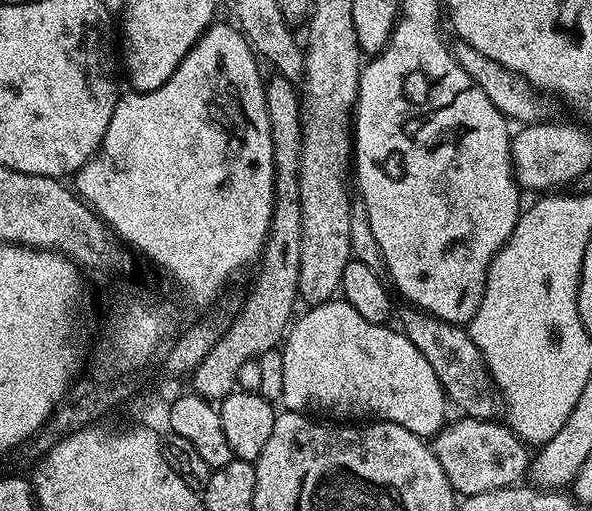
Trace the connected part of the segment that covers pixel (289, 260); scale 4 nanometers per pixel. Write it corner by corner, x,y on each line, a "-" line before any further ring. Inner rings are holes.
276,73
270,76
265,84
265,100
271,125
275,168
273,216
265,238
265,247
261,250
261,272
258,273
257,280
245,299
245,308
242,309
241,316
228,324
225,334
191,374
192,390
210,401
223,400
238,390
239,368
247,365
247,361
274,350
284,340
294,318
293,306
298,306
299,303
299,253
303,245
303,213
297,180
301,160
301,95
289,79

